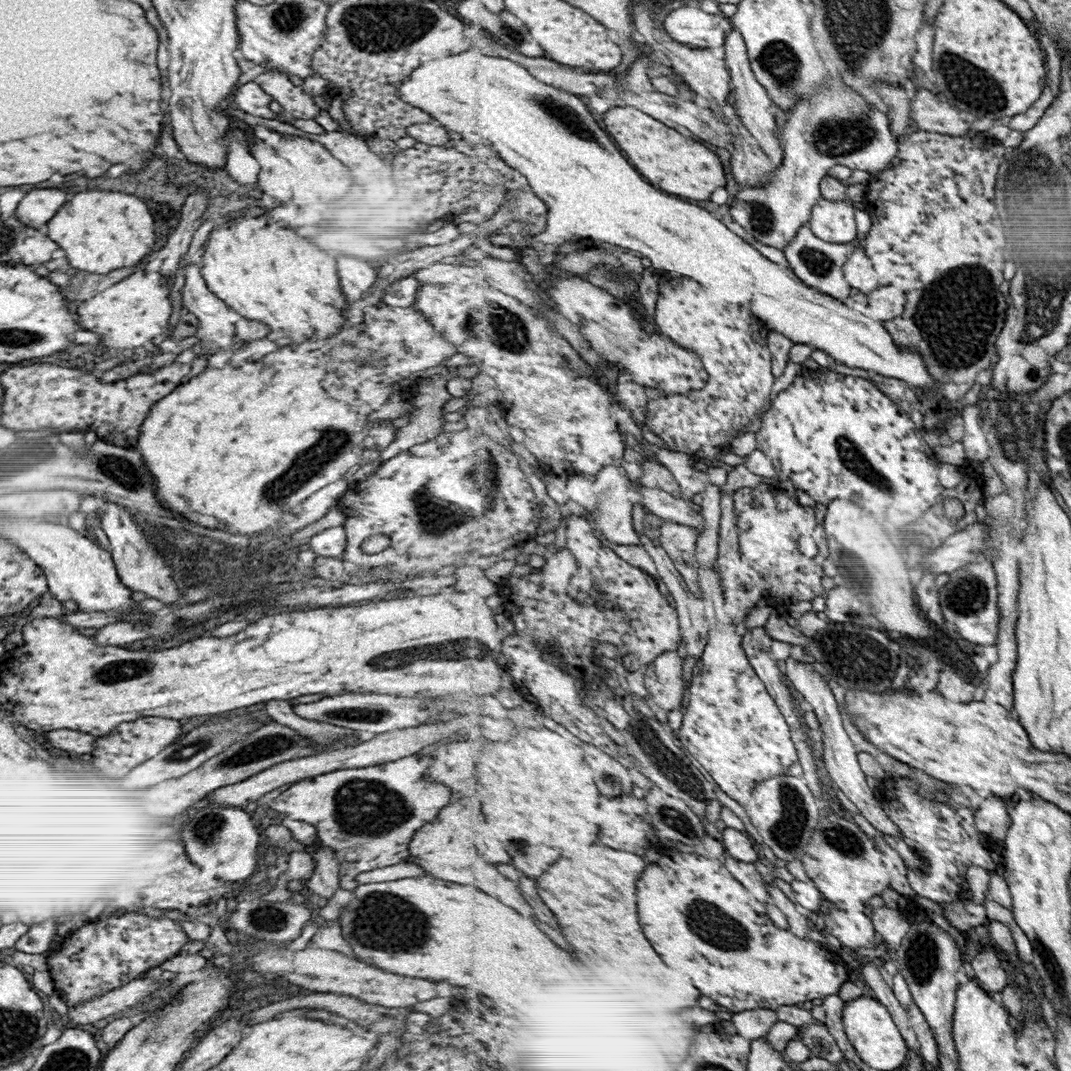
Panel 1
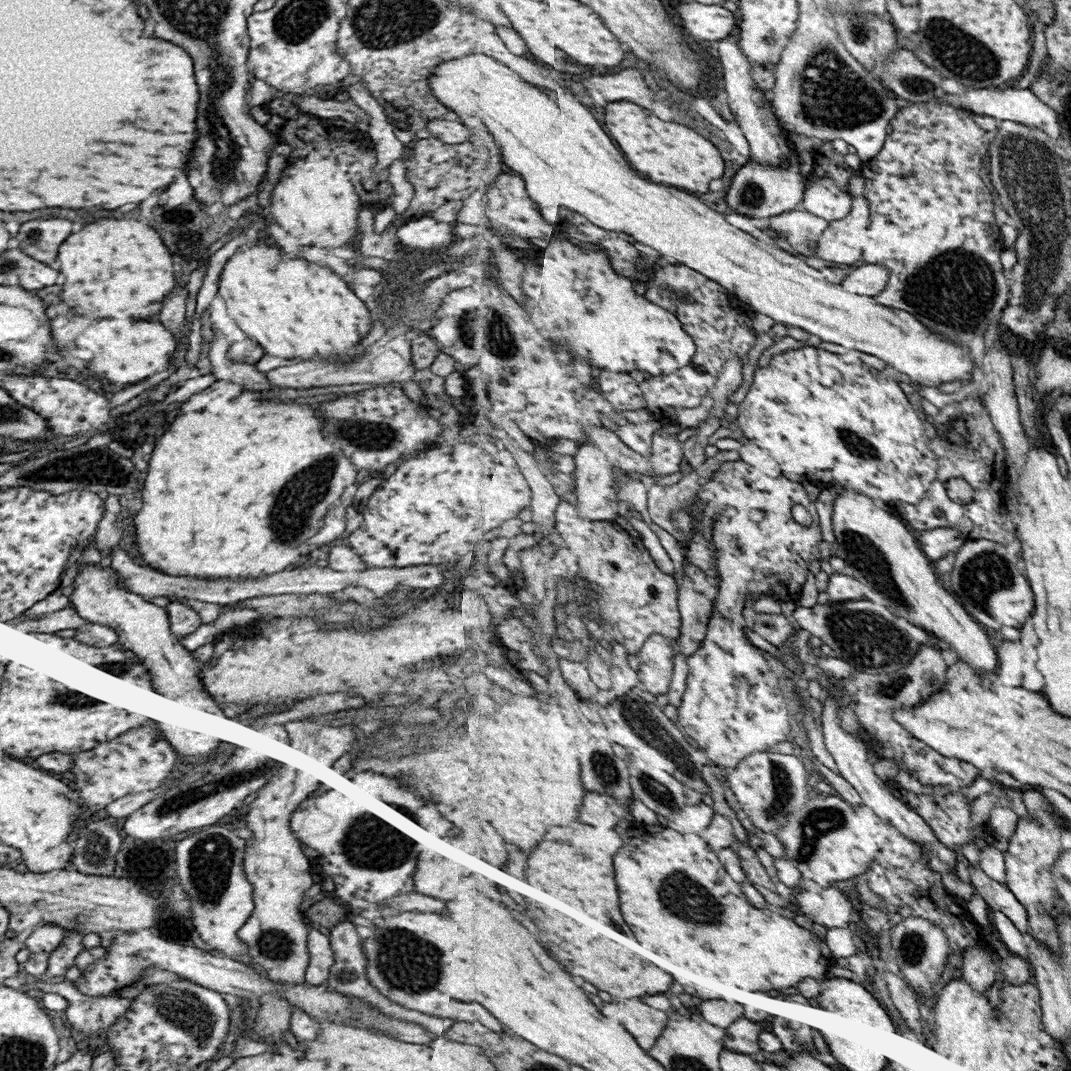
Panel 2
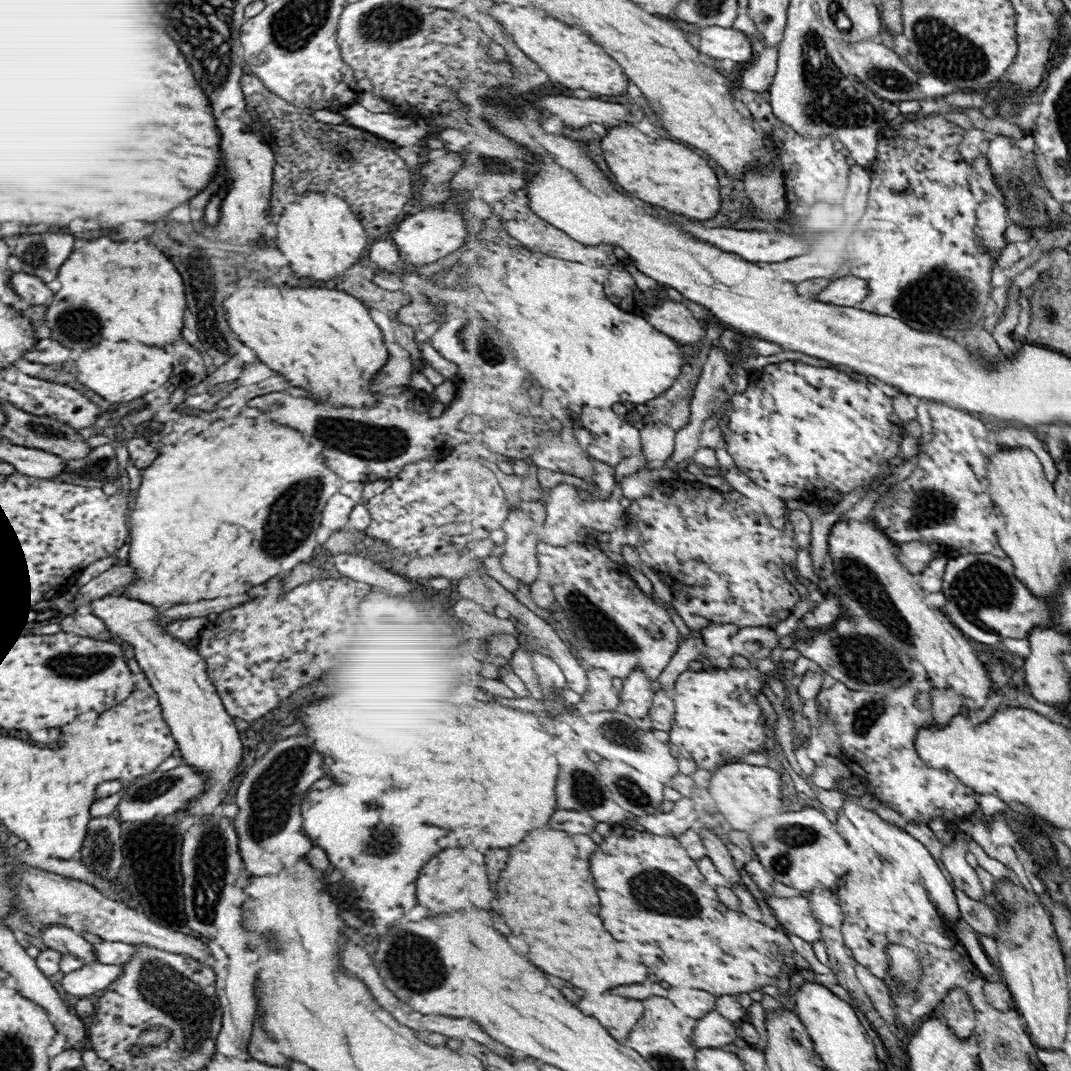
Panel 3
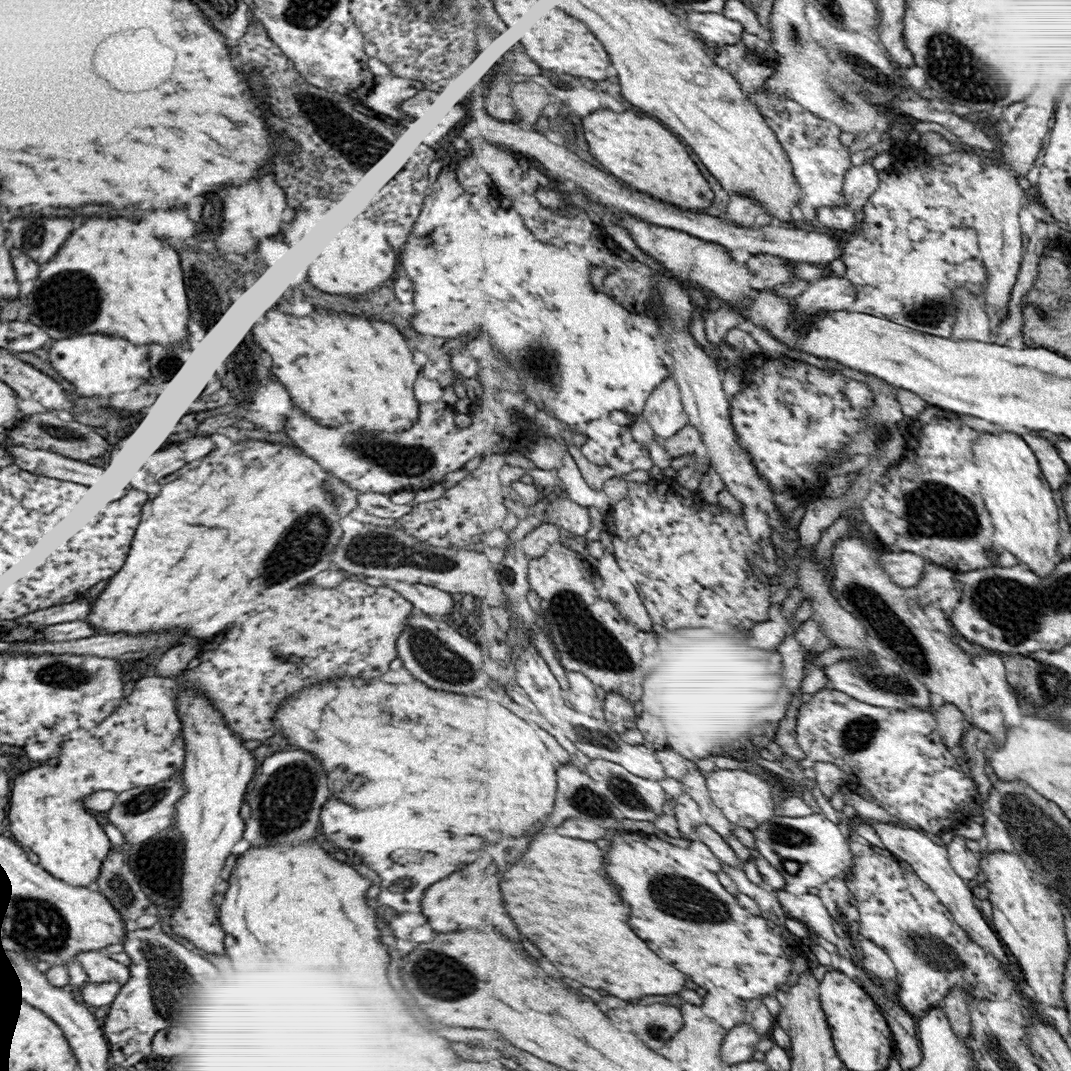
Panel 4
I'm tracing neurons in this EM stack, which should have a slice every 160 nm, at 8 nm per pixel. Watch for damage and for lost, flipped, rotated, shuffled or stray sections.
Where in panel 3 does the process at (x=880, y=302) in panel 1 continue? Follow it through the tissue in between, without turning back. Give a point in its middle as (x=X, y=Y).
(x=851, y=291)

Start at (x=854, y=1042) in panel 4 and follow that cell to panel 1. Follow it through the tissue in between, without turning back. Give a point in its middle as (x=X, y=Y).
(x=870, y=1025)

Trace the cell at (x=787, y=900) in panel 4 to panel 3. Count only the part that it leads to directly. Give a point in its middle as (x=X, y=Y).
(x=795, y=914)

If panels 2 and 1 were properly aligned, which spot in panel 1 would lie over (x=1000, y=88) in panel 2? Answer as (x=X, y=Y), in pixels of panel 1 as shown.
(x=1003, y=119)

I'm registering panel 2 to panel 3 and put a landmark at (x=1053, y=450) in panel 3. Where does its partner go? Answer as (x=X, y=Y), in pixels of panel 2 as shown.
(x=1054, y=435)

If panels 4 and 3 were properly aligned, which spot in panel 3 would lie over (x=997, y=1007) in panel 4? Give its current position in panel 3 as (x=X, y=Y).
(x=984, y=1027)

